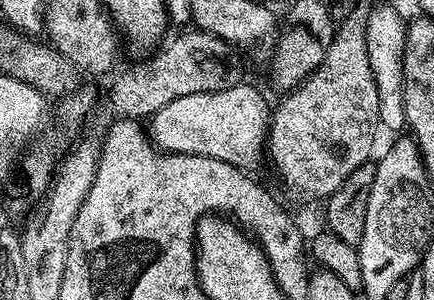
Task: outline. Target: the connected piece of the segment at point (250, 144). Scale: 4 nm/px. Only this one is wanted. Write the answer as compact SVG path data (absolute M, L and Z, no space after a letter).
M235 83L223 91L207 91L183 95L183 99L175 99L154 113L147 125L147 132L154 145L166 153L182 153L183 155L207 155L215 159L223 159L238 167L250 167L257 160L262 160L267 149L269 135L269 119L271 105L253 85Z

